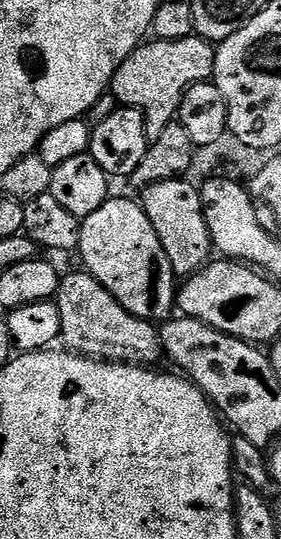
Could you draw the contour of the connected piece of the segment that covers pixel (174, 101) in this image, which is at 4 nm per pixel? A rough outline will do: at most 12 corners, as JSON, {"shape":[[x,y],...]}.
{"shape":[[198,35],[141,43],[114,74],[115,103],[144,113],[156,140],[184,93],[211,81]]}

